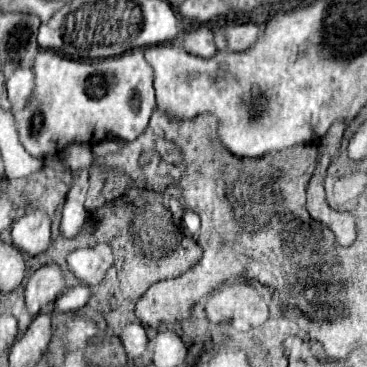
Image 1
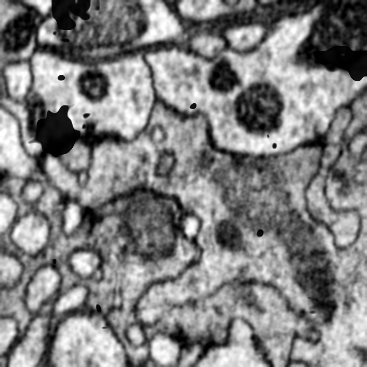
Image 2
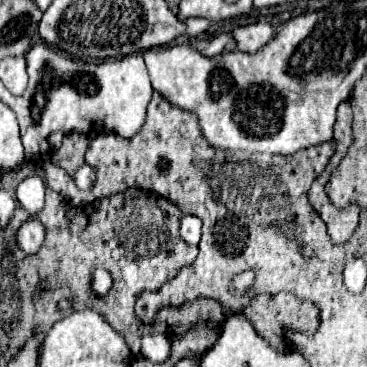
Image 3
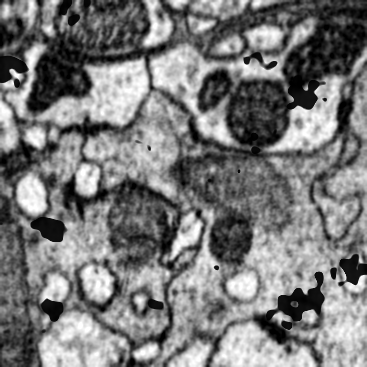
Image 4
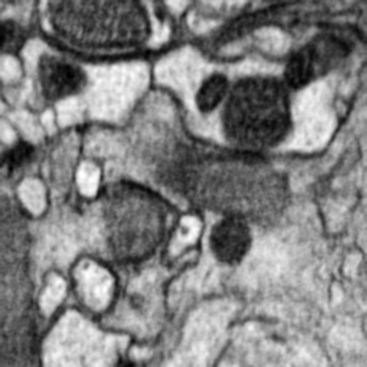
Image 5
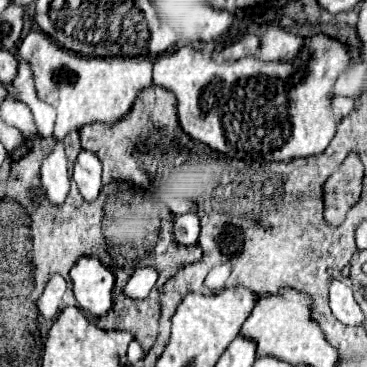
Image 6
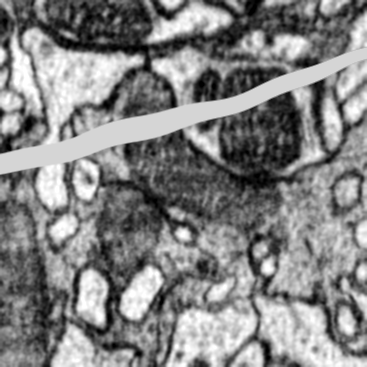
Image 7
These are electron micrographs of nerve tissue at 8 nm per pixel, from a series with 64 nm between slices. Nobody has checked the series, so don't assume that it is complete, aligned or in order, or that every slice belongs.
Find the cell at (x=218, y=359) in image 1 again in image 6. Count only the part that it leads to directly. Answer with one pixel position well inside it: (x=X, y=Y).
(x=281, y=325)

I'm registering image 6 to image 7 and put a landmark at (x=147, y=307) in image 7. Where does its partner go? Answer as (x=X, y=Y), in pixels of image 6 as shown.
(x=145, y=295)

